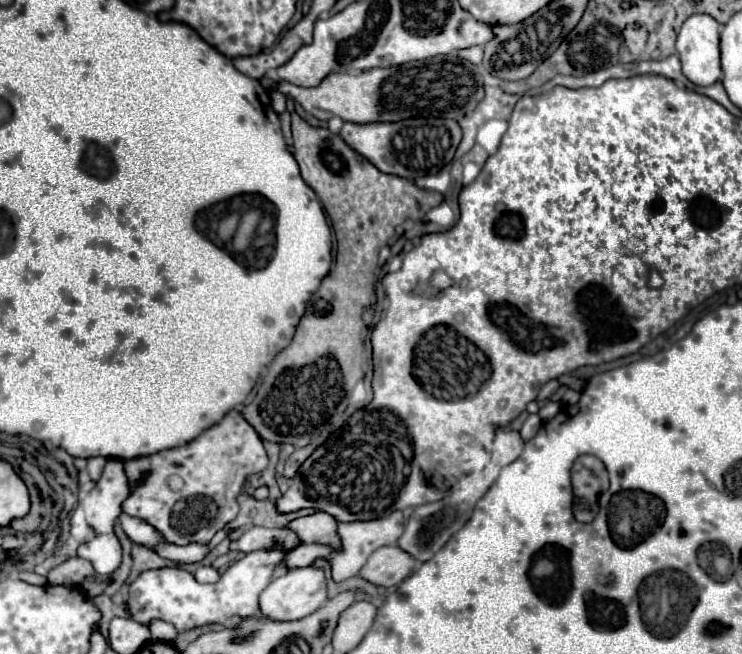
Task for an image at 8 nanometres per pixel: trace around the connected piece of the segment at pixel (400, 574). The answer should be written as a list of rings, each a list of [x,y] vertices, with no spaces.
[[[382,546],[368,558],[364,568],[360,570],[360,576],[376,586],[388,588],[408,578],[416,564],[418,562],[408,552],[402,552],[402,548]]]

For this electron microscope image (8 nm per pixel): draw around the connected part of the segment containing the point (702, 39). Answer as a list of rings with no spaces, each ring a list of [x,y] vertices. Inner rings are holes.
[[[694,14],[690,16],[678,34],[676,50],[682,62],[684,76],[694,82],[696,86],[710,86],[722,78],[720,68],[720,24],[708,14]]]

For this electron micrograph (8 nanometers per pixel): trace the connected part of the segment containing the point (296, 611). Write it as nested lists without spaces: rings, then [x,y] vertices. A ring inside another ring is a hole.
[[[318,566],[290,568],[284,576],[274,578],[268,584],[268,588],[260,594],[260,610],[262,616],[270,620],[300,620],[318,610],[326,600],[328,600],[328,588],[322,568]]]

